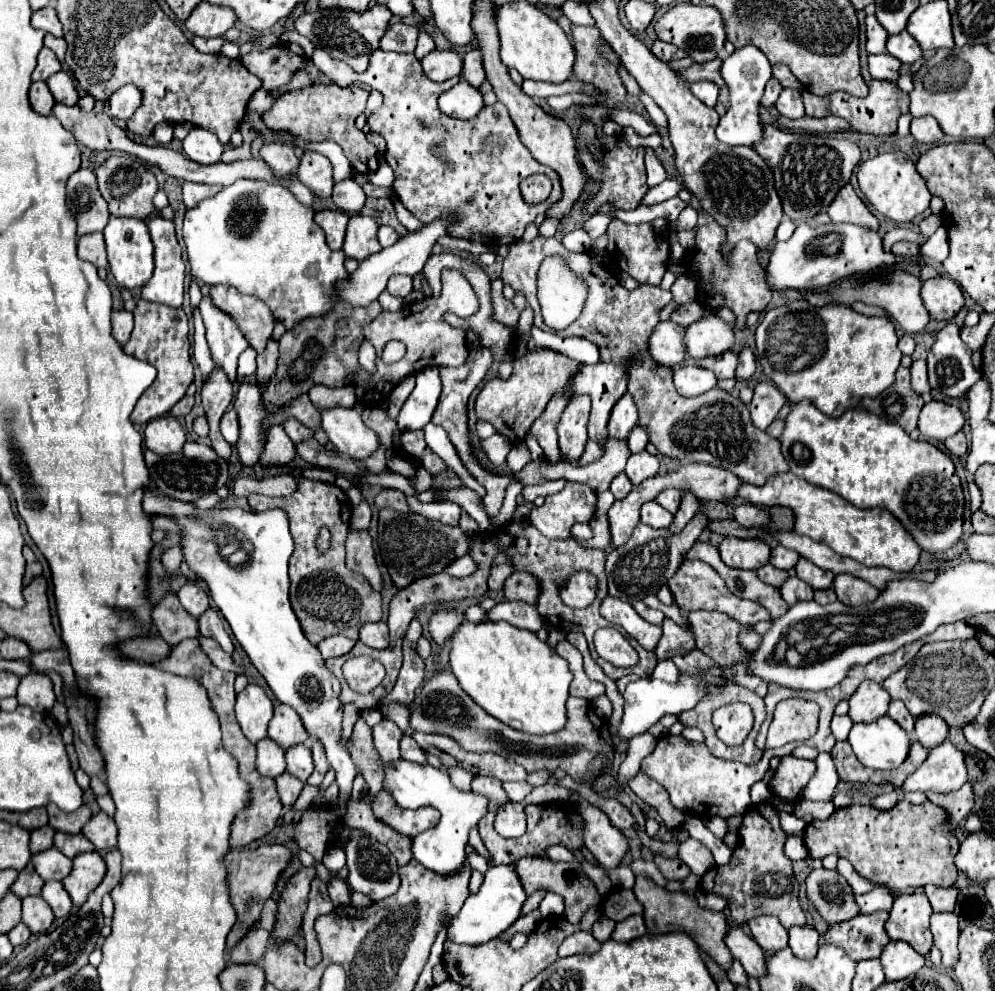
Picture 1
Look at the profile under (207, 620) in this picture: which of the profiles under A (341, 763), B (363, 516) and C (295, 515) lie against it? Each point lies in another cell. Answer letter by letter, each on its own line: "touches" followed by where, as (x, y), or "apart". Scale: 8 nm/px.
A: touches (218, 611)
B: apart
C: apart

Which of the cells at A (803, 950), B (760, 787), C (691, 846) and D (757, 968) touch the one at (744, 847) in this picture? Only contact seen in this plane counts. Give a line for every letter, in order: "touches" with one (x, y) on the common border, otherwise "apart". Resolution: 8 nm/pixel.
A: touches (797, 925)
B: touches (761, 802)
C: touches (708, 870)
D: touches (738, 925)

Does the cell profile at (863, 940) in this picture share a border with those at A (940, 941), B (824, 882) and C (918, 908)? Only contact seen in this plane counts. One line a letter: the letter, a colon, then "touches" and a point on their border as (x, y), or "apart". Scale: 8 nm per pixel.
A: apart
B: touches (845, 920)
C: touches (885, 927)

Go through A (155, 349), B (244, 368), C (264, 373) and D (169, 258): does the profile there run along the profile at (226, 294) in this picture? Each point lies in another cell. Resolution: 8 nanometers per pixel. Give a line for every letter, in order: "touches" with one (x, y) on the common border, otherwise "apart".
A: apart
B: touches (253, 349)
C: touches (266, 346)
D: apart

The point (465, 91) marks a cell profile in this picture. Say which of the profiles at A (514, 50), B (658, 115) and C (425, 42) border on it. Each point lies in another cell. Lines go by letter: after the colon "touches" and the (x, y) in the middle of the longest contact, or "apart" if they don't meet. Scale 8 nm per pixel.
A: apart
B: apart
C: apart

